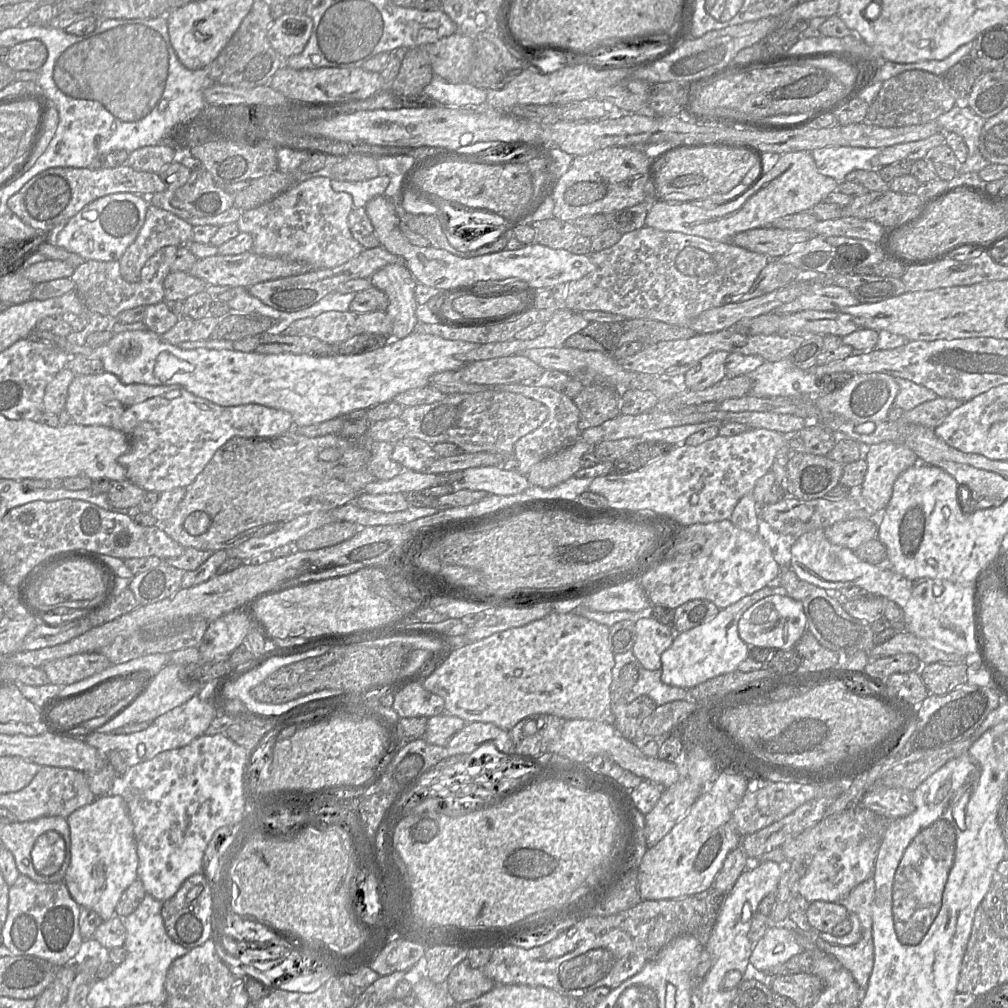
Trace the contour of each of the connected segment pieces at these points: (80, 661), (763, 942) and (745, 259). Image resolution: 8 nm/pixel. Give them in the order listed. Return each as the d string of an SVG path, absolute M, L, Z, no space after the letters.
M100 652L80 653L42 666L50 683L64 687L99 673L112 663Z
M788 925L768 927L765 935L754 944L751 951L749 978L769 984L774 977L764 972L782 965L791 957L803 952L803 947L796 940L797 929Z
M644 226L623 234L612 247L593 252L595 270L579 280L569 282L565 308L574 312L604 311L629 319L653 319L678 326L687 326L704 311L721 306L725 298L747 293L769 262L760 253L681 232L661 231Z

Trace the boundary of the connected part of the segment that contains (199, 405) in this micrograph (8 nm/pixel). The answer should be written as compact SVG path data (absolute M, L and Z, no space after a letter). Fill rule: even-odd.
M106 371L101 374L76 375L68 388L65 410L74 423L106 426L127 435L130 448L118 459L126 469L127 479L145 491L157 493L188 487L215 452L234 436L273 437L294 428L292 415L284 410L254 403L222 406L198 397L179 385L124 384L116 375Z

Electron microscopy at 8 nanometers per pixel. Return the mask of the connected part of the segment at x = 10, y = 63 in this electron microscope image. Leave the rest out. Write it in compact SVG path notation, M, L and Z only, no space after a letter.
M37 39L9 48L6 65L13 71L39 71L47 60L46 46Z

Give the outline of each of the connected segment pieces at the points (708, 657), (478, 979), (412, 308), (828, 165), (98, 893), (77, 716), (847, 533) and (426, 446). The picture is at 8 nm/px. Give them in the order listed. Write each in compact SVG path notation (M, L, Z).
M781 567L779 575L775 579L770 581L765 587L743 597L730 606L721 609L711 621L687 631L675 633L675 637L671 646L666 649L661 655L662 682L671 686L690 689L713 677L736 670L739 664L749 656L749 645L741 639L738 632L738 622L741 616L757 601L767 596L778 594L786 595L786 590L781 583Z
M467 958L451 970L445 985L451 996L451 1005L476 999L495 987L482 969L470 966Z
M404 263L388 264L379 269L370 277L372 286L383 291L388 298L386 314L391 321L391 340L400 340L416 330L418 319L416 317L417 301L415 289L417 282Z
M825 147L812 151L812 156L819 172L835 179L845 181L846 175L853 170L874 169L873 159L881 149L862 147Z
M112 794L96 797L92 803L70 814L66 822L70 831L70 863L63 882L80 907L95 911L103 921L107 921L115 915L123 892L138 878L136 842L126 803L122 797Z
M146 674L107 681L90 693L57 704L51 710L50 718L61 726L81 724L83 727L91 727L108 722L144 690L152 676L154 675Z
M857 518L837 522L824 532L832 544L854 551L861 544L877 537L878 526L872 520Z
M409 436L396 442L392 452L392 459L405 469L418 472L426 472L426 469L438 458L439 455L433 445Z

